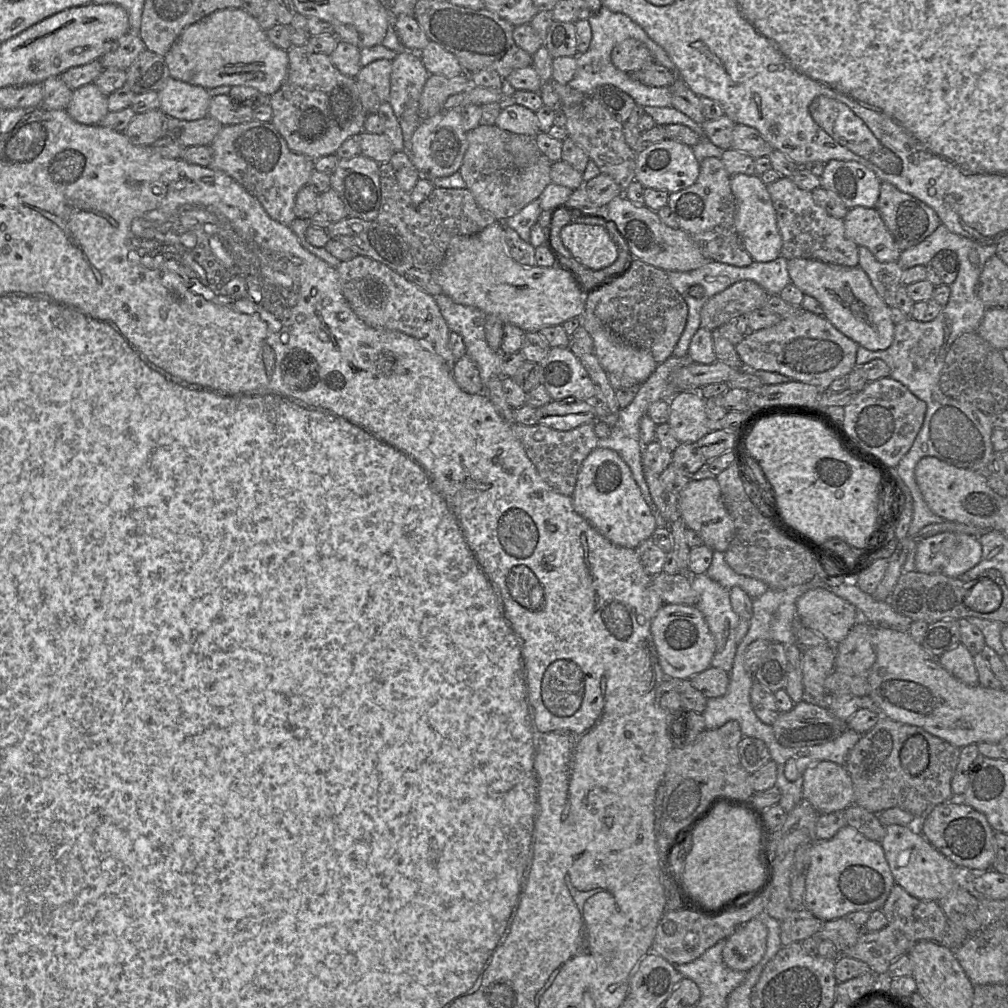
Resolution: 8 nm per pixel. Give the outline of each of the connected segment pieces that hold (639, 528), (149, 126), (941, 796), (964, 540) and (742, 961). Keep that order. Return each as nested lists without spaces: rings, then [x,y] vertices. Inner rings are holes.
[[[597,447],[584,459],[571,497],[575,510],[617,546],[635,549],[651,538],[657,527],[629,466],[611,449]]]
[[[158,108],[136,114],[123,132],[137,146],[151,146],[164,136],[166,115]]]
[[[881,716],[876,725],[863,734],[847,756],[845,768],[854,788],[854,804],[877,814],[901,804],[901,793],[905,788],[914,788],[929,803],[930,807],[950,801],[951,780],[960,759],[960,750],[947,741],[931,735],[924,729],[893,721]]]
[[[941,532],[918,542],[917,572],[958,578],[982,559],[978,538],[963,533]]]
[[[757,918],[738,927],[727,939],[722,951],[725,965],[735,971],[748,972],[763,958],[767,928]]]

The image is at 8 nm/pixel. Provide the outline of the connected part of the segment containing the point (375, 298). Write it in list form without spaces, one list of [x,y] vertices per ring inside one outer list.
[[[356,255],[342,261],[336,271],[341,291],[356,315],[367,325],[403,332],[428,345],[452,370],[456,361],[449,347],[449,333],[445,319],[432,295],[408,281],[403,275],[369,257]]]

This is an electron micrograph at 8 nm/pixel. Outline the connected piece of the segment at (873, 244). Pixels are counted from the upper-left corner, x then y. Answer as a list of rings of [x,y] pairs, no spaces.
[[[856,206],[844,220],[846,236],[857,246],[866,247],[879,262],[897,262],[901,250],[876,208]]]

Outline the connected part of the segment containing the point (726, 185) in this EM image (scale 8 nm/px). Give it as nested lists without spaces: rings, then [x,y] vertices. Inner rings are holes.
[[[708,157],[700,162],[696,182],[679,192],[670,193],[668,207],[676,215],[679,228],[687,232],[708,260],[737,267],[752,264],[735,227],[736,200],[731,190],[730,175],[721,158]]]

